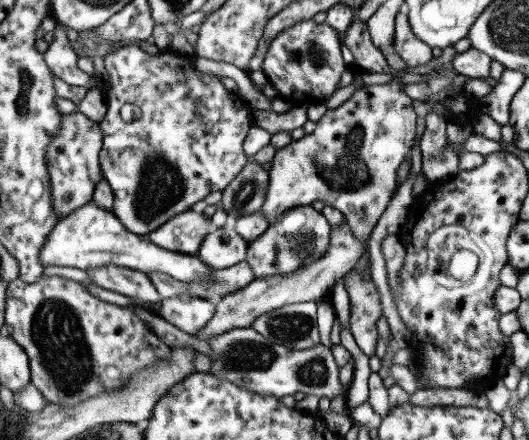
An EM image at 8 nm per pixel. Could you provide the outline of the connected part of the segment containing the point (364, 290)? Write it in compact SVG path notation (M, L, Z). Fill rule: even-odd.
M367 268L367 276L351 269L343 277L343 285L348 295L351 336L365 356L373 356L377 342L376 321L382 313L370 268Z

